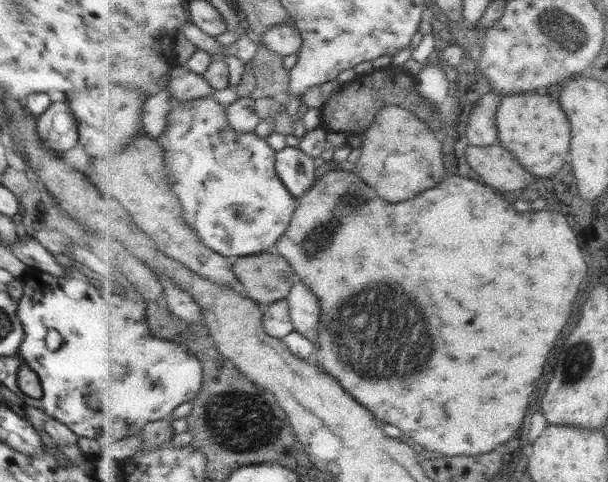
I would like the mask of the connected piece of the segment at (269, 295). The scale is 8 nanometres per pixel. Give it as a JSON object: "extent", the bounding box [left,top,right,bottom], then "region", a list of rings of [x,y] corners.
{"extent":[235,250,302,305],"region":[[[274,250],[235,259],[235,271],[241,282],[243,281],[243,284],[247,286],[251,298],[255,298],[258,303],[267,305],[287,299],[293,287],[302,280],[302,276],[294,269],[290,259]]]}

